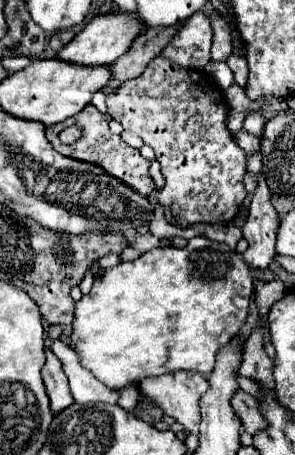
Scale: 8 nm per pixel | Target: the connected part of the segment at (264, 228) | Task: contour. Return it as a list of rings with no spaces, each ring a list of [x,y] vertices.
[[[261,153],[253,155],[247,161],[247,169],[257,173],[259,187],[251,197],[249,217],[243,225],[243,237],[249,243],[249,249],[243,253],[243,259],[255,269],[267,269],[275,255],[275,241],[277,241],[277,227],[279,227],[279,213],[271,205],[269,189],[261,173]]]

